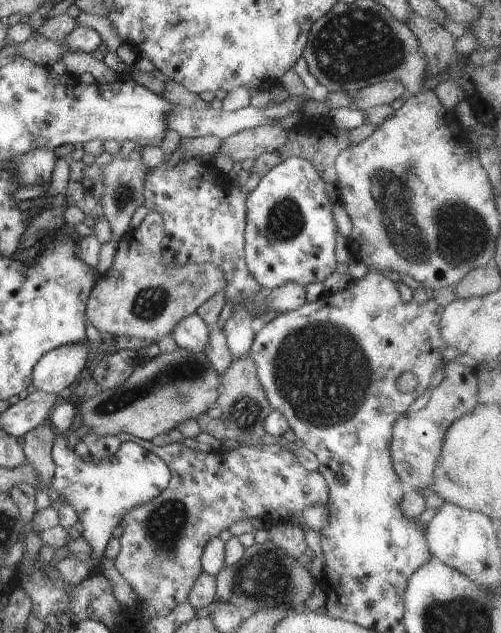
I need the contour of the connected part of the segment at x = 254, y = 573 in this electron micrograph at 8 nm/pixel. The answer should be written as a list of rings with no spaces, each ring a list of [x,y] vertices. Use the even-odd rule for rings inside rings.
[[[271,539],[244,549],[241,559],[224,566],[214,577],[216,599],[253,614],[260,610],[282,608],[287,613],[300,611],[314,589],[315,580],[307,566],[290,557]]]

